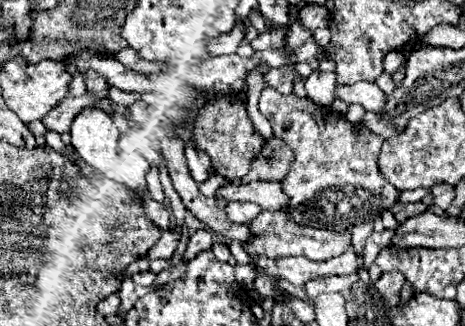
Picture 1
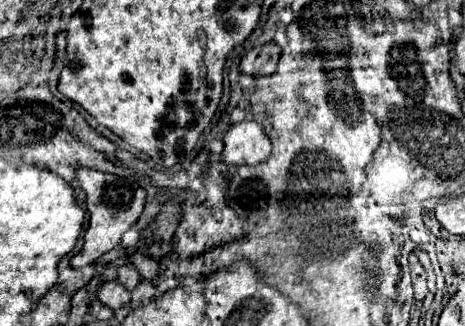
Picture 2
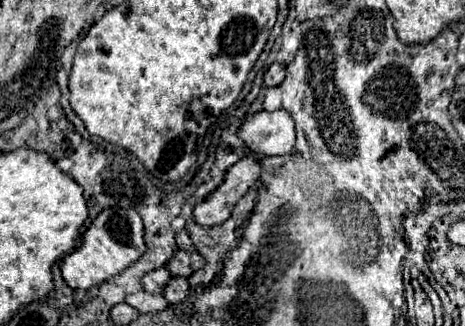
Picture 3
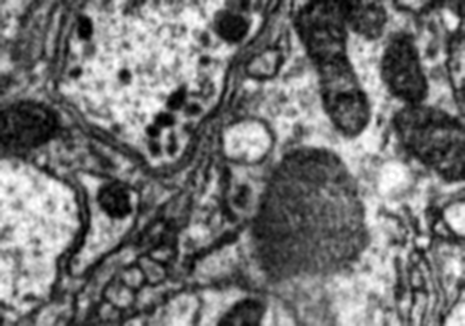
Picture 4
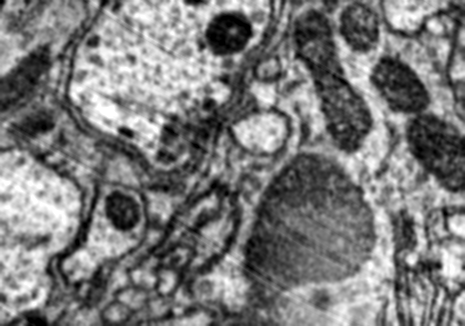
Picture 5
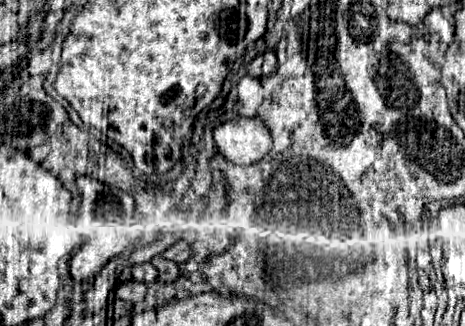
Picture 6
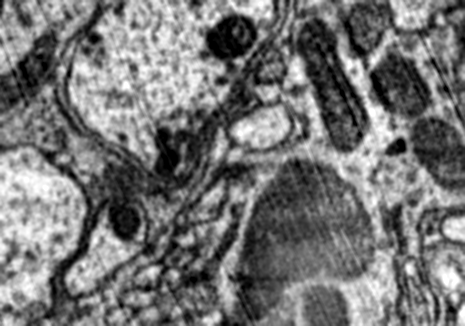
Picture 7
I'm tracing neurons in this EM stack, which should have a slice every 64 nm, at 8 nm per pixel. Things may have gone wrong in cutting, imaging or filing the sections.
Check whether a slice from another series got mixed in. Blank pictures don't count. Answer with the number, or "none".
1

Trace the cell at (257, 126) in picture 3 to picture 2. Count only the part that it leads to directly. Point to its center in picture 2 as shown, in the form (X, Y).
(246, 143)

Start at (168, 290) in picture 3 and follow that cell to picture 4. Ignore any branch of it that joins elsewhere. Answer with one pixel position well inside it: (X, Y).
(155, 273)

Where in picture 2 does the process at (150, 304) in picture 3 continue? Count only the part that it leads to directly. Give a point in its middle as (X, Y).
(114, 294)

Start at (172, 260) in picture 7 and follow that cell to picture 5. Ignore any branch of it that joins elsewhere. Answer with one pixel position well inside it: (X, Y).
(180, 256)

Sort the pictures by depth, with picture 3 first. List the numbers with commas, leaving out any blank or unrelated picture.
3, 7, 5, 6, 4, 2

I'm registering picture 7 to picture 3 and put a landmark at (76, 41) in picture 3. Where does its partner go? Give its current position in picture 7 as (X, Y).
(76, 43)

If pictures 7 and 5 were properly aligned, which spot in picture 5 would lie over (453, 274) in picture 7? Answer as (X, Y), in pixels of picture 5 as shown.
(455, 267)

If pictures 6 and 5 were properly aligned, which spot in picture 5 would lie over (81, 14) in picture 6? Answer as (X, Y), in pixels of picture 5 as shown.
(91, 15)

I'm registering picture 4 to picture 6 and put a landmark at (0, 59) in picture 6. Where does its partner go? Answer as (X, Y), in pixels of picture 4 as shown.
(8, 59)

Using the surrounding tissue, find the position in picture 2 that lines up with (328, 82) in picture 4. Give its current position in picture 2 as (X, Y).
(328, 81)

